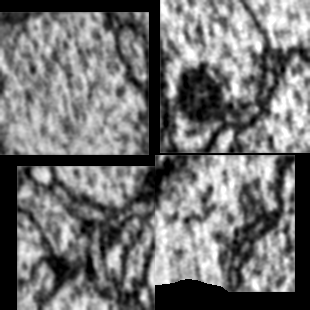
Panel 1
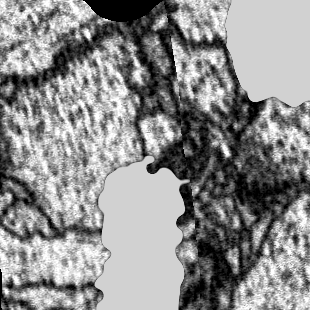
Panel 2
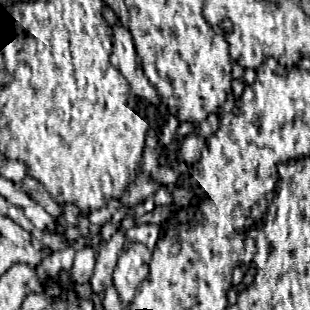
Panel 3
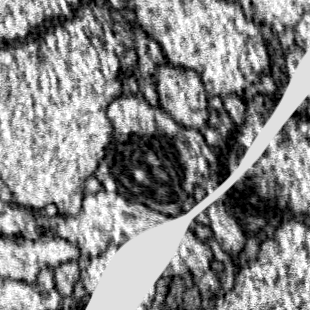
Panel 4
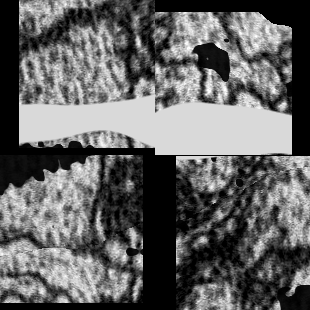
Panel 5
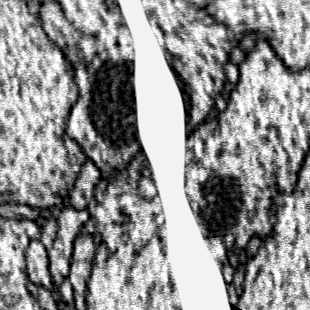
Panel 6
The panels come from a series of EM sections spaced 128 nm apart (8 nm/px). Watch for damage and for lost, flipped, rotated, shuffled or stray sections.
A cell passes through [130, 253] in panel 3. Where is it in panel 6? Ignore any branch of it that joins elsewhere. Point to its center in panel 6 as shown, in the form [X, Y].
[84, 250]

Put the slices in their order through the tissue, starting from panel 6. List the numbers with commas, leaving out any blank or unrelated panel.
6, 1, 3, 5, 2, 4

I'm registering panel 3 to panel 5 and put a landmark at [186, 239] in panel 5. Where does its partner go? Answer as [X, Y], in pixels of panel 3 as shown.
[168, 200]

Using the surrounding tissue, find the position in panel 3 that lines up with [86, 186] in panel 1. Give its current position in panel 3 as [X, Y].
[63, 185]

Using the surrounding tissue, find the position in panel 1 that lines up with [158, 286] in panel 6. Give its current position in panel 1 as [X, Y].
[208, 262]

